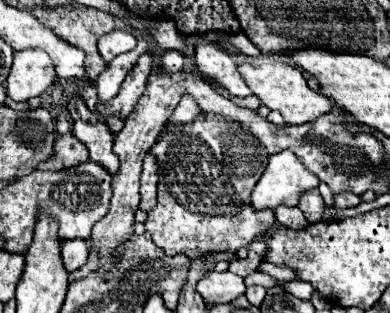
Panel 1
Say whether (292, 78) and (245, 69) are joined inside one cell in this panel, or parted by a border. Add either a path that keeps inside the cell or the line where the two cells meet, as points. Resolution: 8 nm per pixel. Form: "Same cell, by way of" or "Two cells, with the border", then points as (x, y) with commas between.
Same cell, by way of (267, 71)

